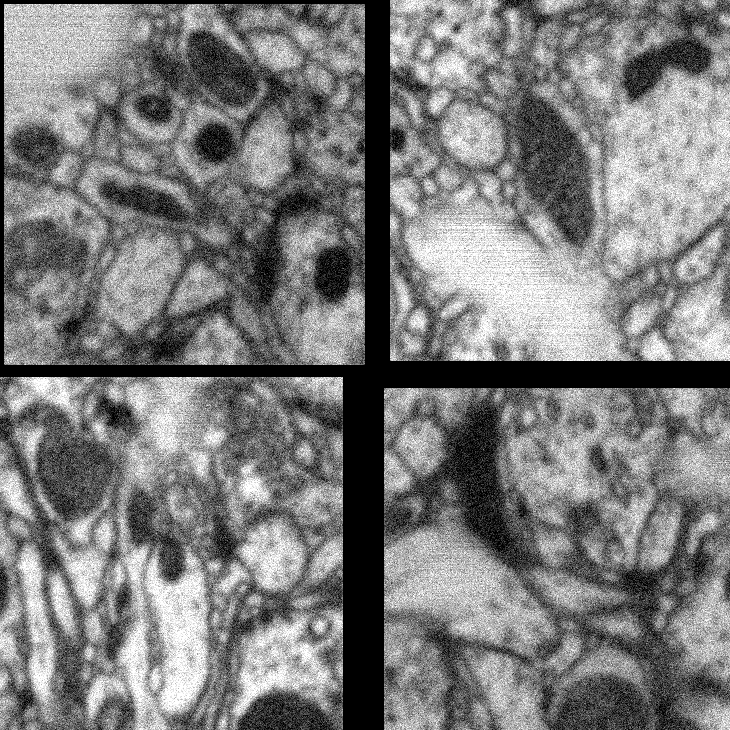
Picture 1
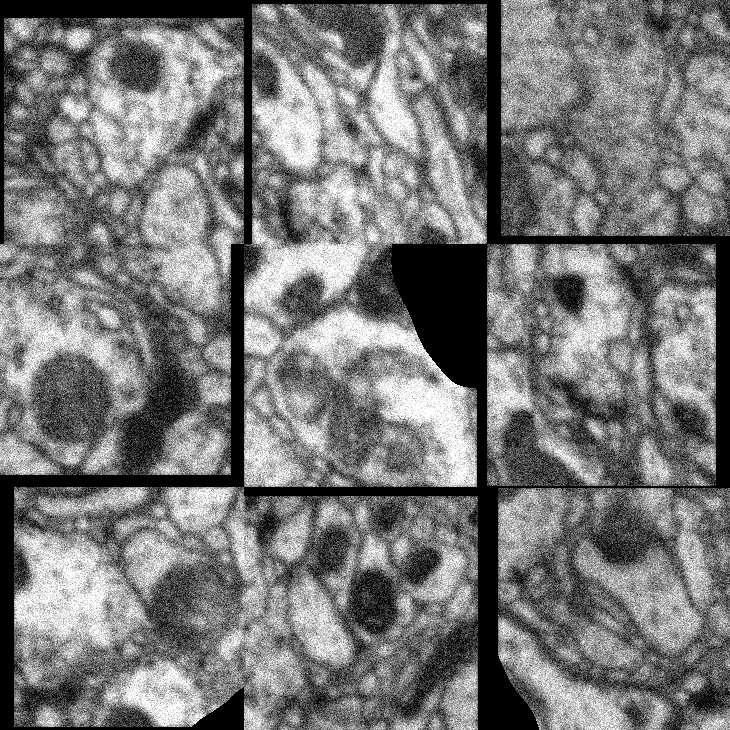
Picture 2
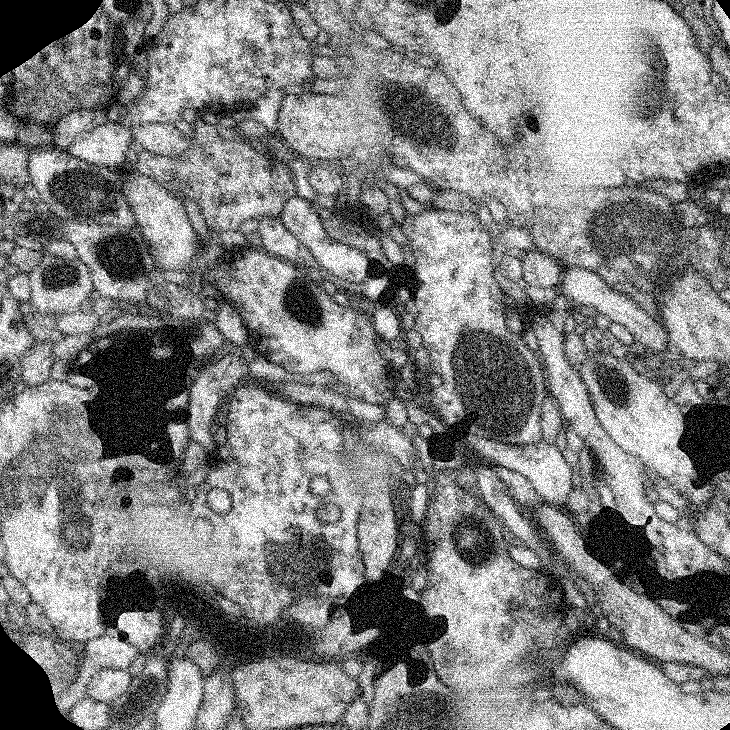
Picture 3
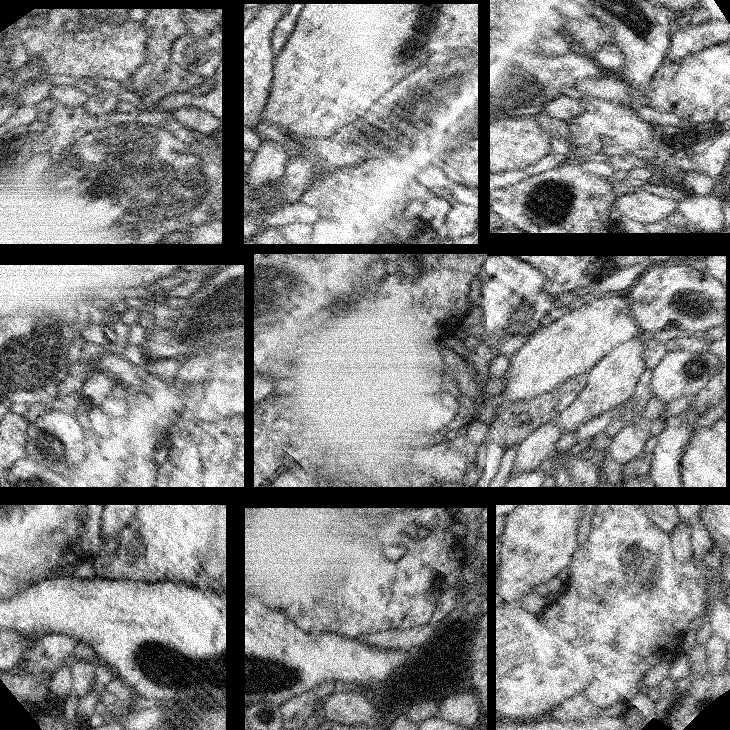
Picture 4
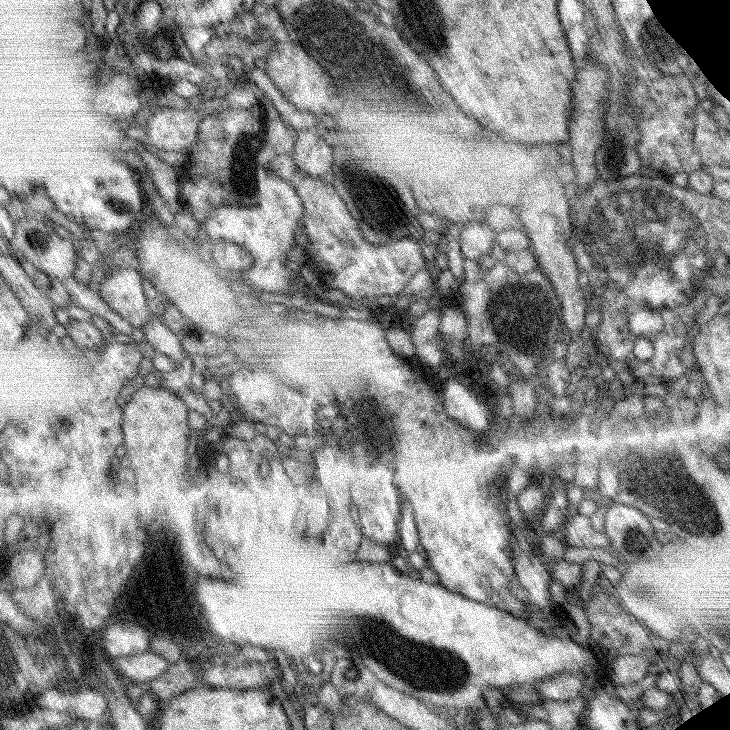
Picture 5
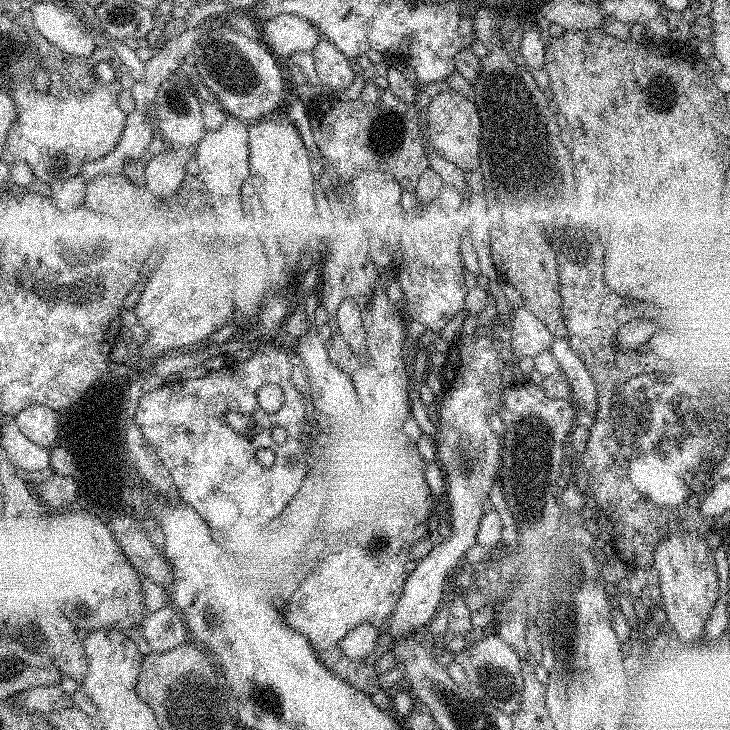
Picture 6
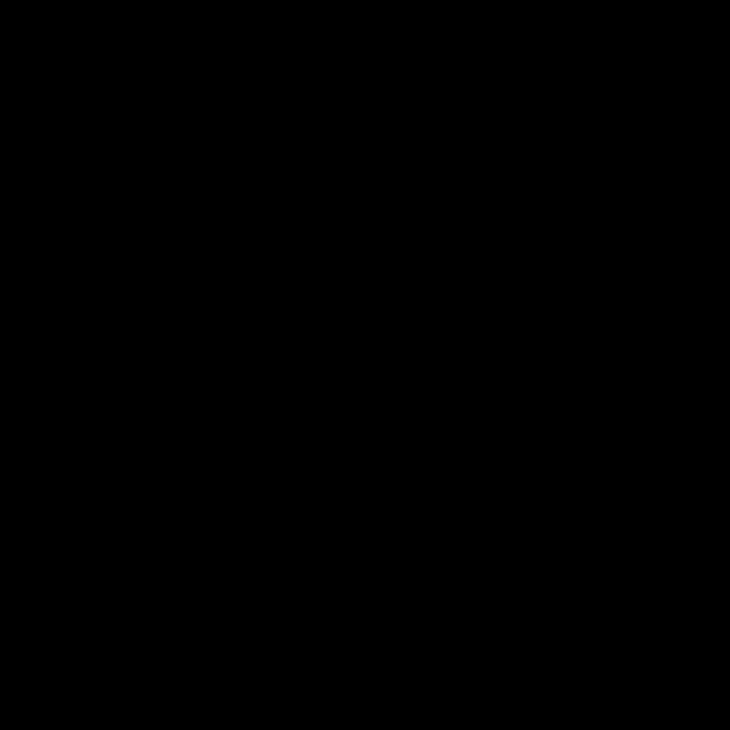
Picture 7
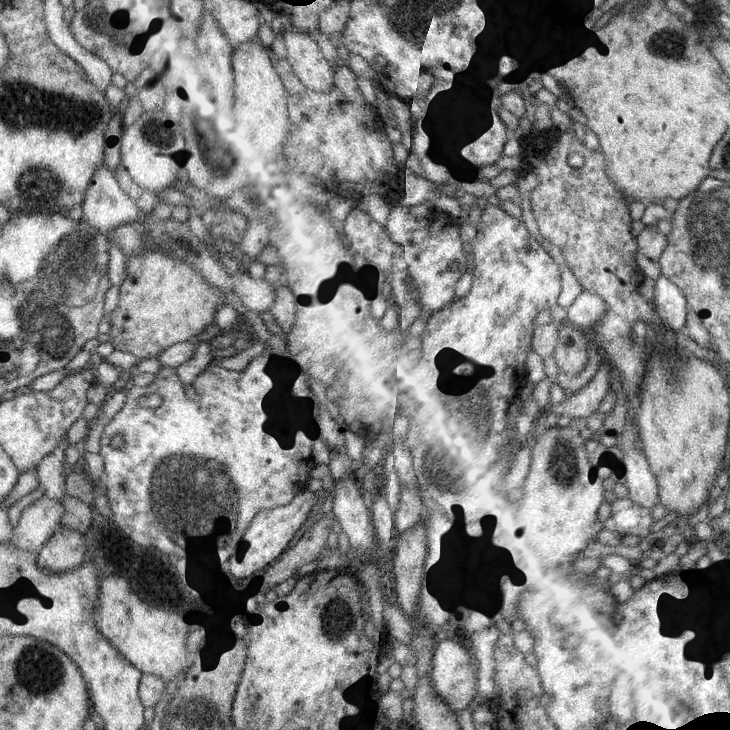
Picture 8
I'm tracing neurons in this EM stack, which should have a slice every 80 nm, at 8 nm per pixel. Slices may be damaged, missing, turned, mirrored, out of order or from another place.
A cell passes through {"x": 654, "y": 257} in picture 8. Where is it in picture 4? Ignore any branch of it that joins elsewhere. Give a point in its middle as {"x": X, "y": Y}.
{"x": 268, "y": 167}

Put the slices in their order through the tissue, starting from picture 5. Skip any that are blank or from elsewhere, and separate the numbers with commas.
5, 4, 6, 1, 3, 2, 8

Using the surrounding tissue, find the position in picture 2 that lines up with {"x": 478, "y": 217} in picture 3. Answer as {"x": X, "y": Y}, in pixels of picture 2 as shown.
{"x": 679, "y": 128}

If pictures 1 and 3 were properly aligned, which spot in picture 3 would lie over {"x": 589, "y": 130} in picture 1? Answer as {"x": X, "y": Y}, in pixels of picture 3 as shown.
{"x": 412, "y": 59}

